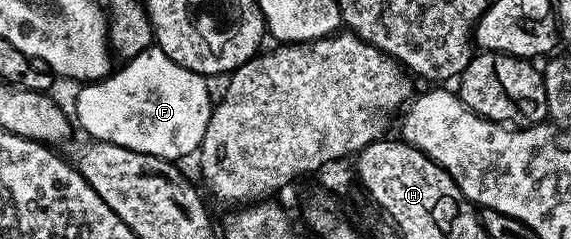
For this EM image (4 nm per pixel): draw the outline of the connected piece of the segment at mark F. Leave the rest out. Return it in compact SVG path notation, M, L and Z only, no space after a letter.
M154 44L128 59L122 66L124 67L121 70L116 69L104 79L84 83L77 88L79 90L73 106L75 114L72 108L76 125L80 125L94 141L117 144L118 147L129 148L130 151L141 152L142 155L157 155L161 159L174 162L181 161L181 158L189 154L194 155L203 143L209 116L214 110L208 84L210 81L191 69L181 68Z

